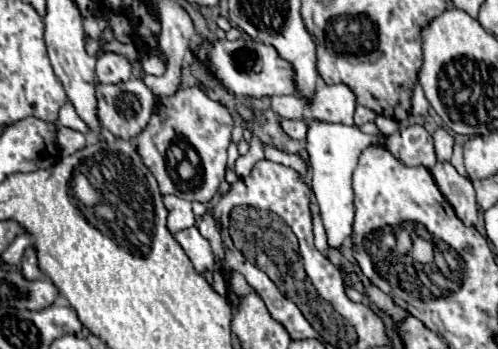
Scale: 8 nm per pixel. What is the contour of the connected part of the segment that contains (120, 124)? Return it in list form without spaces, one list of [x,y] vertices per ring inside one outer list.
[[[132,77],[118,85],[106,85],[96,81],[94,87],[96,87],[96,99],[98,99],[98,119],[106,131],[122,139],[132,139],[142,131],[142,127],[146,127],[154,109],[154,93],[146,87],[142,79]]]

